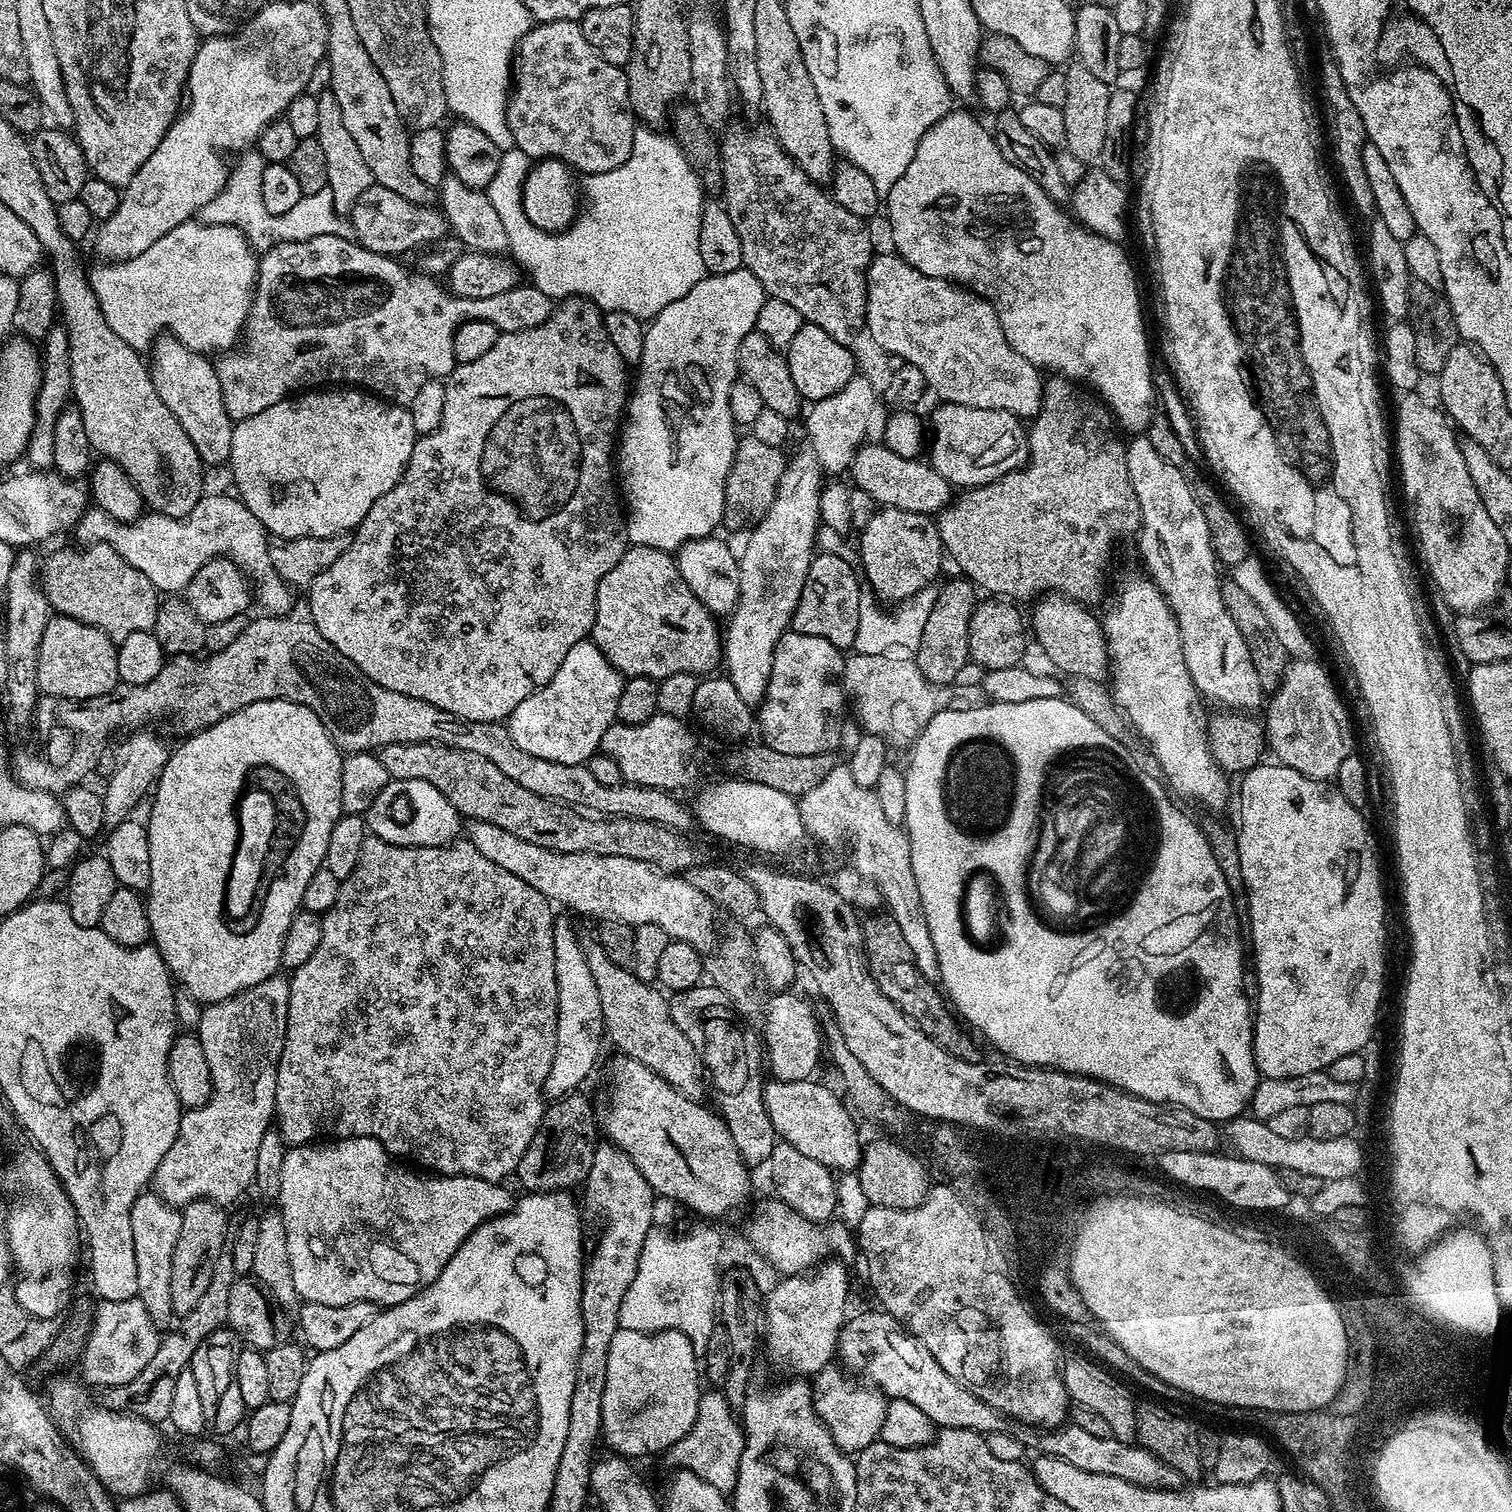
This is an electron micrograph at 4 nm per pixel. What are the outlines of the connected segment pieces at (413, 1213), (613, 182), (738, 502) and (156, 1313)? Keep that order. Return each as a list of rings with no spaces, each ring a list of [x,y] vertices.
[[[369,1136],[289,1147],[282,1158],[278,1211],[286,1222],[294,1290],[301,1301],[322,1306],[350,1306],[354,1302],[391,1306],[406,1302],[442,1274],[446,1262],[454,1258],[458,1246],[479,1224],[512,1208],[514,1196],[504,1187],[495,1180],[473,1176],[425,1174],[390,1155],[382,1142]]]
[[[652,126],[637,127],[634,134],[634,146],[630,150],[630,158],[626,158],[626,162],[622,162],[622,166],[618,166],[609,172],[598,172],[588,174],[582,180],[582,196],[586,201],[588,199],[588,209],[581,211],[574,221],[564,231],[548,231],[535,226],[525,213],[522,204],[523,186],[526,177],[532,167],[531,157],[526,155],[518,147],[505,149],[499,160],[499,168],[494,178],[488,183],[486,189],[491,205],[498,214],[498,218],[505,227],[508,240],[508,249],[511,259],[528,275],[530,274],[531,283],[538,290],[542,290],[542,294],[552,297],[553,301],[559,302],[569,296],[587,296],[600,307],[603,313],[613,312],[614,310],[626,310],[626,314],[634,314],[634,318],[645,322],[651,321],[653,316],[657,316],[662,309],[670,306],[670,302],[678,302],[678,298],[682,298],[682,294],[686,294],[691,288],[703,280],[706,273],[702,266],[702,254],[698,251],[698,230],[700,229],[700,219],[702,218],[702,206],[706,199],[706,193],[700,186],[700,179],[696,176],[696,171],[692,169],[692,164],[686,162],[686,158],[682,154],[682,150],[676,144],[675,139],[671,135],[663,136],[660,130]]]
[[[751,434],[745,435],[745,440],[743,437],[737,443],[732,469],[726,478],[726,498],[722,521],[725,529],[728,527],[751,530],[762,522],[762,518],[766,518],[786,467],[786,456],[784,460],[782,453],[780,448],[770,446]]]
[[[152,1190],[141,1192],[130,1210],[130,1226],[134,1230],[134,1259],[138,1266],[138,1299],[144,1303],[157,1326],[171,1325],[174,1320],[170,1302],[170,1270],[174,1262],[174,1246],[182,1231],[180,1213],[179,1207],[166,1203]]]

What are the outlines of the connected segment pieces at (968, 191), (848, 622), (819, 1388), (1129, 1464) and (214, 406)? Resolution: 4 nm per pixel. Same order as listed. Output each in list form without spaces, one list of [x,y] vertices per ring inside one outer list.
[[[950,110],[926,134],[922,134],[922,142],[918,142],[918,150],[914,150],[914,158],[910,158],[910,166],[898,182],[886,194],[886,212],[888,208],[888,228],[892,231],[892,244],[895,255],[902,257],[914,270],[926,274],[930,278],[950,280],[967,288],[969,292],[982,297],[998,314],[998,322],[1002,326],[1002,334],[1006,334],[1006,342],[1026,358],[1036,368],[1063,376],[1073,382],[1087,386],[1103,403],[1118,421],[1119,427],[1128,434],[1147,433],[1148,423],[1153,418],[1156,404],[1156,388],[1152,385],[1152,356],[1148,353],[1148,336],[1144,333],[1144,312],[1140,309],[1140,288],[1136,285],[1136,272],[1123,252],[1121,245],[1115,240],[1107,240],[1099,234],[1081,226],[1069,213],[1063,212],[1061,205],[1046,194],[1026,170],[1014,166],[1014,162],[1006,162],[1002,150],[998,150],[995,135],[988,132],[968,112]]]
[[[829,550],[813,555],[798,606],[792,615],[791,631],[798,634],[814,634],[814,638],[826,638],[835,648],[848,650],[853,647],[858,627],[858,600],[861,577],[858,572],[846,566]]]
[[[833,1362],[811,1377],[812,1405],[818,1418],[830,1430],[830,1438],[849,1454],[858,1454],[880,1439],[882,1422],[886,1418],[889,1397],[879,1388],[857,1382],[839,1363]]]
[[[1065,1422],[1059,1428],[1044,1430],[1039,1433],[1036,1444],[1045,1456],[1056,1456],[1062,1462],[1070,1462],[1070,1466],[1078,1466],[1078,1470],[1090,1470],[1090,1474],[1110,1474],[1114,1478],[1126,1478],[1126,1482],[1134,1482],[1143,1488],[1179,1489],[1182,1477],[1166,1462],[1162,1462],[1150,1450],[1141,1448],[1139,1443],[1127,1444],[1116,1440],[1113,1436],[1098,1438],[1098,1434],[1090,1434],[1082,1430],[1082,1426]]]
[[[174,338],[165,340],[168,340],[165,344],[155,345],[152,360],[150,356],[154,390],[158,390],[158,398],[166,402],[166,410],[178,418],[178,426],[186,430],[186,438],[194,442],[201,462],[205,466],[227,465],[234,422],[230,414],[226,414],[226,402],[222,402],[222,386],[218,383],[216,365],[207,355],[192,352]]]

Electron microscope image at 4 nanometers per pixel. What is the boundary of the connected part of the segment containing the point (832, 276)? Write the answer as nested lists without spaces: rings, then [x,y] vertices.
[[[729,127],[723,133],[725,136],[722,136],[722,151],[724,154],[724,191],[722,193],[722,203],[730,214],[730,222],[734,222],[734,230],[738,230],[738,238],[742,238],[744,267],[754,274],[754,278],[758,278],[758,282],[762,282],[764,291],[768,296],[782,298],[782,302],[790,302],[790,306],[794,306],[794,310],[798,310],[798,314],[802,314],[807,323],[817,324],[819,328],[826,330],[830,334],[830,338],[834,338],[843,344],[851,345],[853,343],[852,339],[859,332],[861,335],[862,329],[865,327],[864,315],[868,305],[868,267],[871,266],[874,255],[872,236],[868,233],[867,226],[864,225],[867,224],[865,217],[858,214],[850,214],[850,210],[846,210],[846,206],[842,206],[836,200],[833,200],[825,189],[823,192],[820,189],[823,187],[817,181],[811,180],[792,161],[790,154],[784,152],[784,148],[780,145],[779,140],[772,135],[771,131],[751,132],[748,128],[731,128]]]

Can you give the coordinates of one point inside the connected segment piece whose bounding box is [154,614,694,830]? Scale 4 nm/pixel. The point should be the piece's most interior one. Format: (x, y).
(276, 657)

